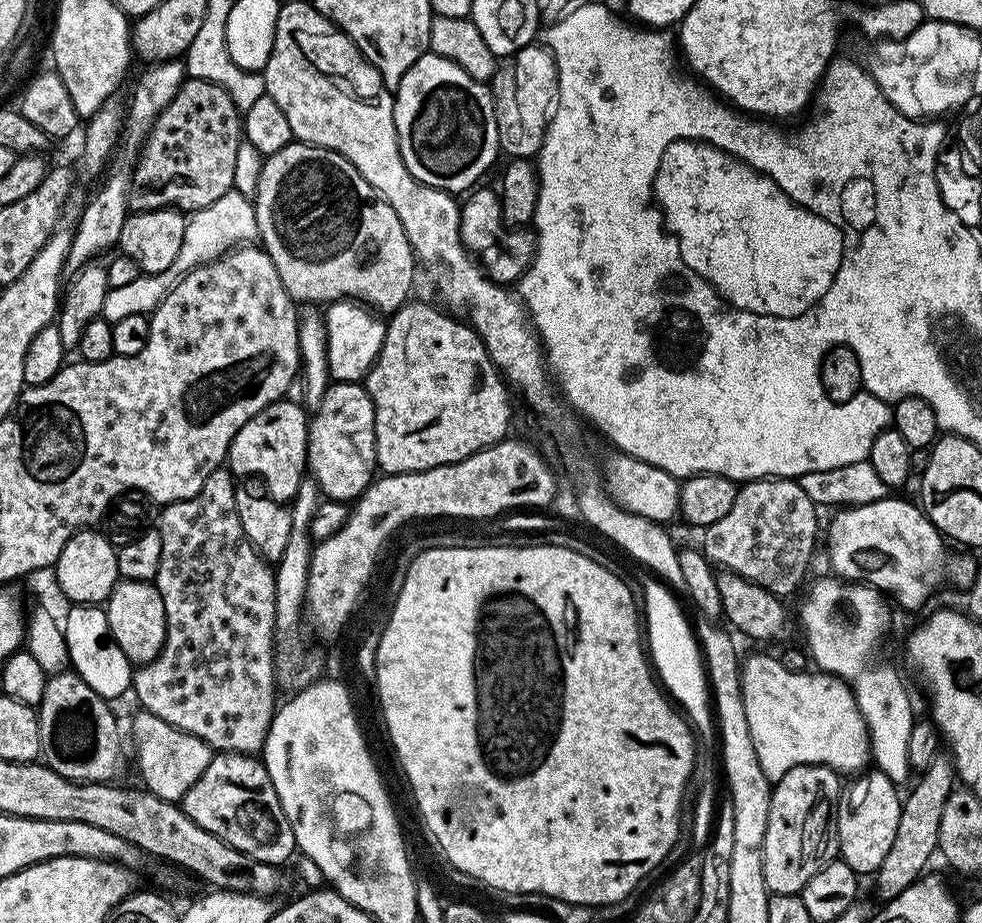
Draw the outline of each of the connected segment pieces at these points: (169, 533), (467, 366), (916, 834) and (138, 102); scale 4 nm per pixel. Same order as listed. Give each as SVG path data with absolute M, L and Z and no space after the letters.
M221 466L216 468L210 474L210 478L206 478L206 482L202 486L202 490L198 490L198 494L194 494L194 498L186 498L185 500L179 500L173 504L163 505L161 514L158 516L158 531L162 538L162 558L158 562L158 574L154 581L158 594L162 594L162 606L166 610L166 626L168 627L168 633L164 639L164 645L162 650L158 654L158 658L154 658L149 664L139 665L132 673L132 684L131 691L136 692L136 700L140 703L139 707L145 712L154 714L158 718L162 718L162 722L166 722L170 726L174 726L178 730L183 732L189 732L194 734L202 742L206 742L211 746L217 753L222 752L241 752L244 756L251 756L253 754L263 753L264 743L268 737L268 727L272 722L272 715L275 714L278 707L278 699L276 700L276 688L278 689L278 673L276 671L277 657L274 655L274 648L272 652L272 636L274 640L274 633L276 632L276 574L275 571L270 567L269 561L263 560L263 558L256 553L256 548L244 537L244 531L242 530L242 522L238 518L238 510L236 509L236 486L238 480L237 477L233 476L231 471L227 467Z
M415 302L403 304L391 313L380 356L366 377L366 387L374 402L376 463L381 473L425 472L434 466L457 464L509 435L508 427L512 424L509 385L502 379L480 337L464 324L428 304Z
M938 754L930 766L919 773L920 781L912 788L909 796L903 797L898 814L898 831L894 834L894 843L890 846L886 858L882 858L880 871L875 873L876 892L881 901L887 902L902 894L921 876L925 875L932 855L937 855L940 843L938 830L942 826L942 809L946 807L946 798L950 798L952 789L957 783L956 766L948 754Z
M179 59L162 60L152 62L148 68L136 80L136 89L132 92L132 101L127 101L126 115L122 129L122 143L115 153L114 161L109 171L103 177L104 185L89 198L81 207L80 219L74 225L72 245L68 255L67 267L72 270L79 270L85 264L93 263L107 248L115 249L120 243L122 226L130 215L128 207L128 192L132 189L132 170L140 155L140 149L144 146L154 122L170 106L170 102L178 94L178 90L184 85L186 79L186 68Z

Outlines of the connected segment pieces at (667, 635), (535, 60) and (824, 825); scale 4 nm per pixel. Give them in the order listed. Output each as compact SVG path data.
M652 580L644 582L642 586L644 589L642 612L646 644L653 669L669 695L684 706L683 713L698 733L699 745L703 749L710 747L711 744L713 747L714 718L710 705L710 686L695 633L691 623L686 622L675 598L669 593L671 591L663 583Z
M536 42L530 43L513 56L507 57L497 67L496 74L490 81L500 152L513 160L539 157L546 130L558 106L556 59L552 57L551 48L539 48L538 45Z
M799 764L775 781L762 854L762 874L771 895L800 893L822 866L837 859L840 843L836 815L842 791L840 780L841 773L824 764Z

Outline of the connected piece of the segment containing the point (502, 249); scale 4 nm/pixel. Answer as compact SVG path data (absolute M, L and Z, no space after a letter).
M484 187L469 191L466 196L468 201L460 204L460 237L464 247L472 253L494 283L512 286L532 265L532 255L536 252L536 237L523 227L509 228L505 225L497 189Z

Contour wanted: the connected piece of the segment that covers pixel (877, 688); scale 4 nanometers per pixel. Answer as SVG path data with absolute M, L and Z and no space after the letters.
M834 574L814 581L800 608L804 642L813 665L851 685L871 738L877 771L902 786L912 769L907 743L916 721L912 700L901 676L888 664L874 664L874 652L890 628L892 614L887 597L875 585L847 582Z

